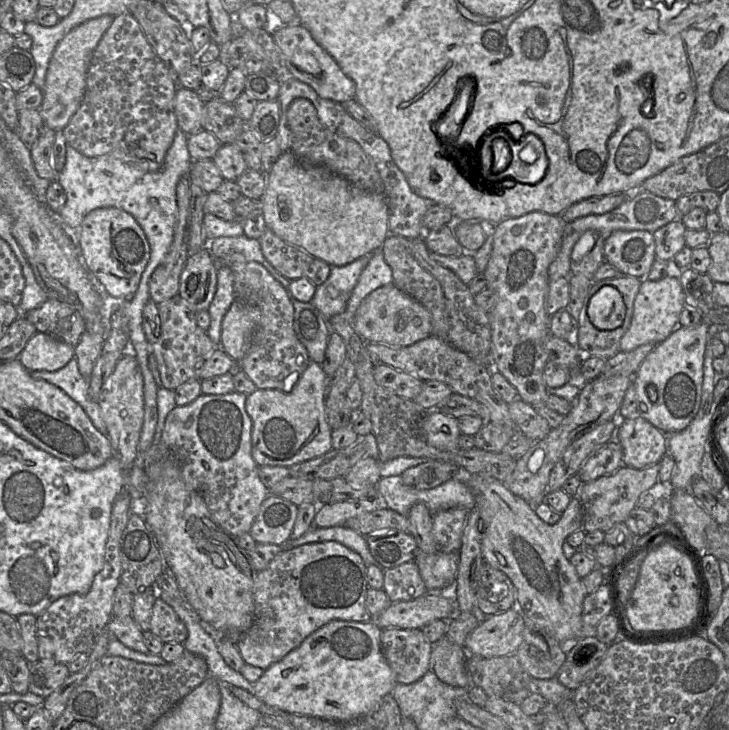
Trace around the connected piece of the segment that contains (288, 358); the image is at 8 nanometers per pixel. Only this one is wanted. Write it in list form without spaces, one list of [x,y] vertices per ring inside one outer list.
[[[242,253],[226,255],[218,266],[231,269],[234,282],[234,299],[259,308],[261,316],[251,344],[244,357],[237,363],[258,389],[278,389],[290,392],[311,361],[305,346],[298,340],[294,328],[294,306],[284,288],[266,268],[255,261],[248,261]]]

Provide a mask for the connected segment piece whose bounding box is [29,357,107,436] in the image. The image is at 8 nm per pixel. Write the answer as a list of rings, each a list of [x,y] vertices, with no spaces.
[[[75,357],[56,371],[35,370],[29,372],[31,377],[45,380],[63,390],[83,408],[95,428],[107,436],[107,428],[101,416],[100,407],[89,393],[89,379],[81,375]]]

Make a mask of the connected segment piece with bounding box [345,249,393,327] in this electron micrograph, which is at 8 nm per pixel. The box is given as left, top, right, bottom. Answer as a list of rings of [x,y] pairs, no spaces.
[[[377,249],[373,252],[369,263],[362,271],[347,302],[345,313],[352,327],[355,312],[361,302],[374,290],[390,284],[393,284],[392,269],[384,259],[381,249]]]

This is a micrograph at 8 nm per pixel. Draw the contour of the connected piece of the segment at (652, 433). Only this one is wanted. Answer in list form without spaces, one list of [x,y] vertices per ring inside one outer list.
[[[640,415],[618,418],[615,438],[622,447],[623,465],[642,469],[661,461],[668,454],[667,435]]]

